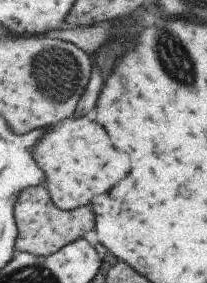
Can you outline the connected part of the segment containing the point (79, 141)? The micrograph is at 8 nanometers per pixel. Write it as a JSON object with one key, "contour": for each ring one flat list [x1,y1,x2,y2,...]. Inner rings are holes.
{"contour":[[86,116,54,123,38,138,30,152,38,168,44,172,44,188,48,190,52,204,63,211,86,204,90,196,106,192,128,172,128,158,112,146,102,126]]}

